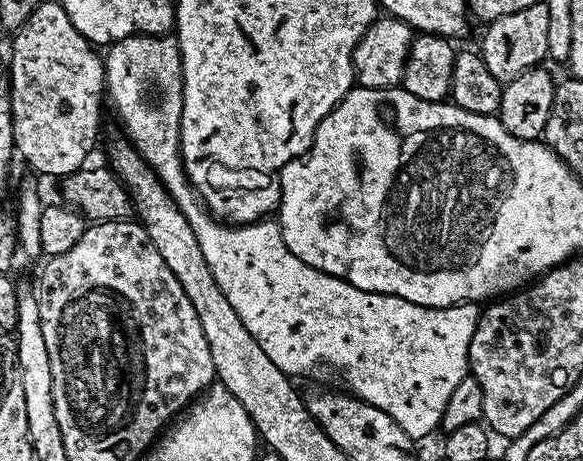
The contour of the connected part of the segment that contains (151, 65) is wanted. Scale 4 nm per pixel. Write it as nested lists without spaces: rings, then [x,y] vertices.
[[[173,35],[129,36],[109,45],[104,52],[108,96],[114,99],[114,108],[122,119],[125,139],[148,162],[158,181],[170,191],[176,206],[188,218],[204,253],[204,262],[216,278],[216,286],[224,290],[224,298],[232,302],[232,310],[240,314],[240,322],[248,326],[252,338],[260,342],[260,350],[287,374],[310,372],[317,364],[335,368],[346,379],[345,387],[360,400],[384,410],[411,438],[438,432],[444,406],[460,378],[468,375],[470,343],[478,325],[480,308],[477,303],[453,304],[450,308],[416,306],[399,296],[379,292],[365,292],[347,280],[324,274],[296,258],[284,246],[282,230],[274,218],[263,218],[253,224],[227,226],[215,220],[198,198],[198,193],[186,179],[182,165],[182,55]]]

